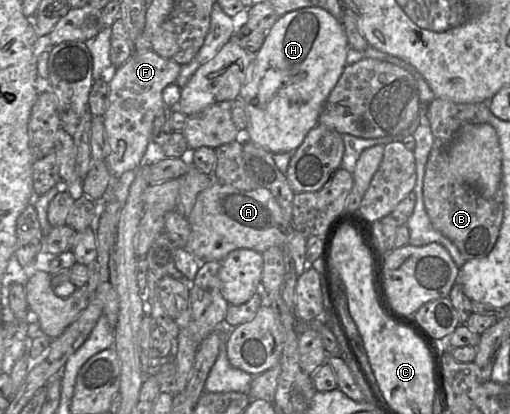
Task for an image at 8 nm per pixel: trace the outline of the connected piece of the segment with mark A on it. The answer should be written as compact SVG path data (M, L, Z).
M212 177L211 184L199 193L187 218L191 234L184 247L200 262L219 261L236 249L252 249L260 253L270 247L287 247L299 277L312 266L306 256L306 240L292 222L288 222L272 193L262 187L240 190Z

